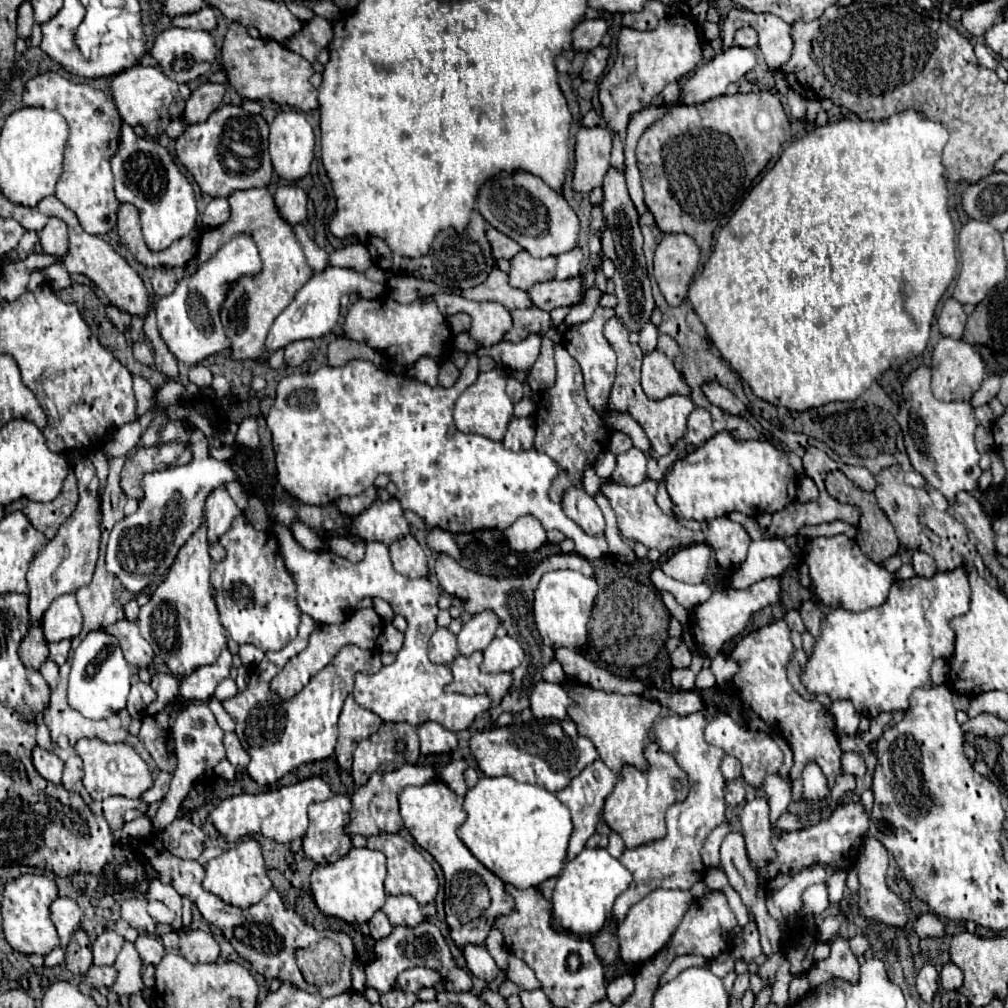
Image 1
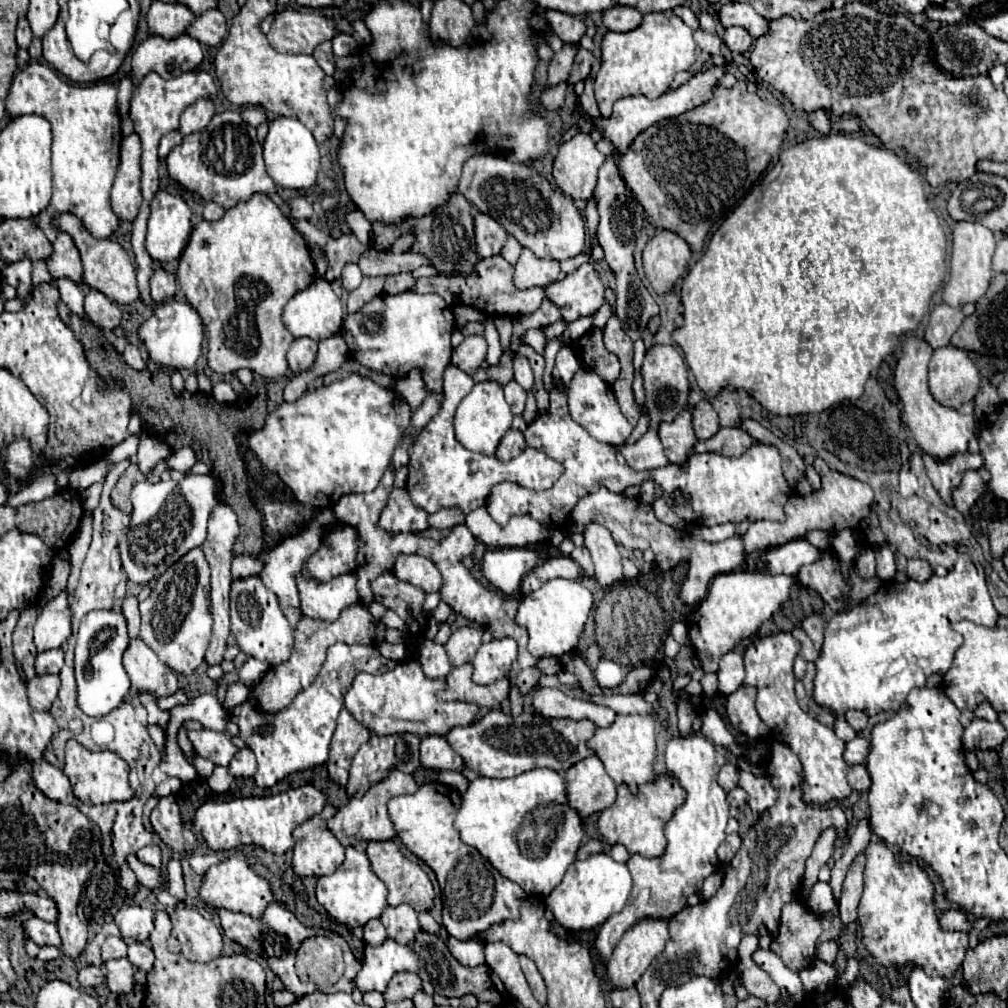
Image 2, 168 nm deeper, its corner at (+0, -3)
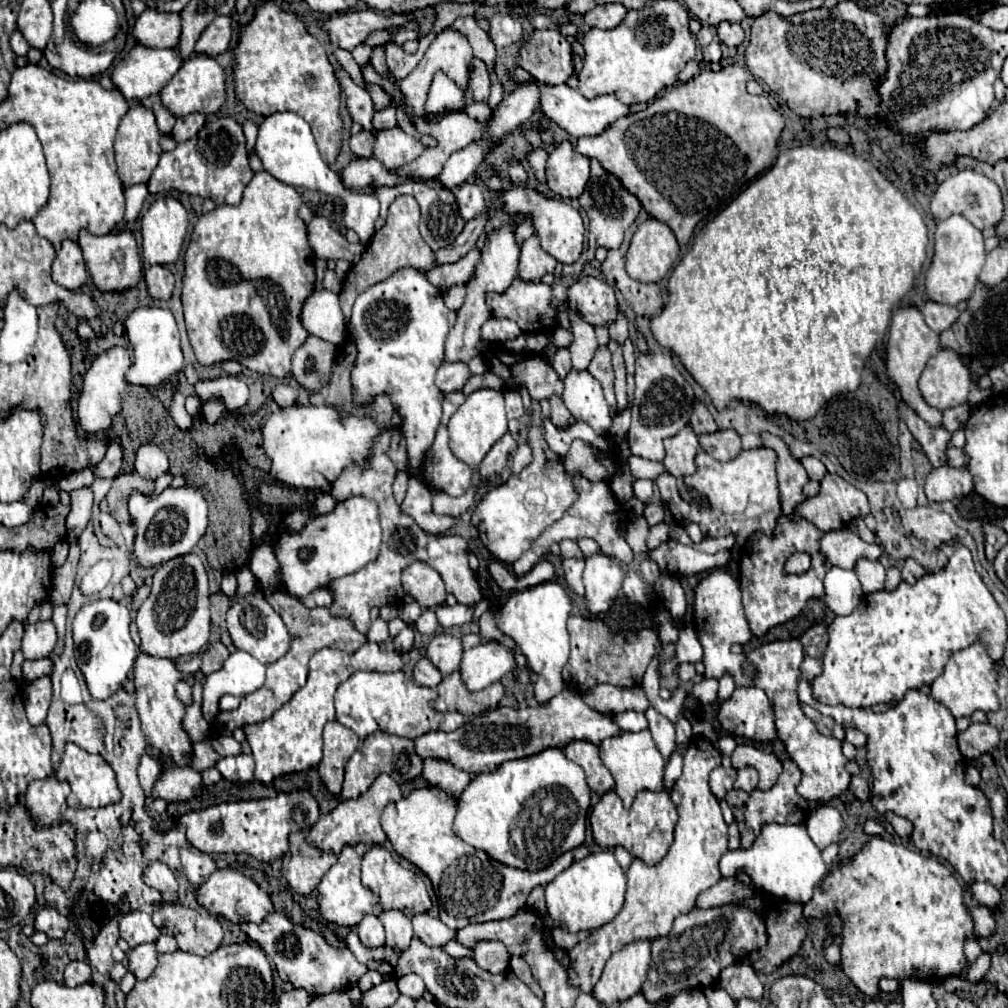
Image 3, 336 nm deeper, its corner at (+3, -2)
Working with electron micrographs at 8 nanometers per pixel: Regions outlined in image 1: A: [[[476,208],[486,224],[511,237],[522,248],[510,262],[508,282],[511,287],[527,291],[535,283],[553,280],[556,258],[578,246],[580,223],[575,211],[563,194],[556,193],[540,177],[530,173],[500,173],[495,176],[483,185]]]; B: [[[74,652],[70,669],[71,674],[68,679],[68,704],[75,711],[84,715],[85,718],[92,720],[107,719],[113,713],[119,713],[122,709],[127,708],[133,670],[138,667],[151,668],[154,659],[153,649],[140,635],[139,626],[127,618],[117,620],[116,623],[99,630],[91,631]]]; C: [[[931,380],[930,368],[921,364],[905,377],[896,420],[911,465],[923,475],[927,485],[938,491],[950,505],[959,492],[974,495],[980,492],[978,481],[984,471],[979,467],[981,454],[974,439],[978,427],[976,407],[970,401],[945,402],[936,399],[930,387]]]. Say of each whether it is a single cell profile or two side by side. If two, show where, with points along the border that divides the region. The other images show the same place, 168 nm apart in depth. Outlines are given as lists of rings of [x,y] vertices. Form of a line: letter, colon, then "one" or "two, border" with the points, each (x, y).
A: two, border (522, 250), (527, 250), (538, 257), (552, 255), (555, 258)
B: two, border (101, 628), (115, 638), (126, 662), (133, 669)
C: one

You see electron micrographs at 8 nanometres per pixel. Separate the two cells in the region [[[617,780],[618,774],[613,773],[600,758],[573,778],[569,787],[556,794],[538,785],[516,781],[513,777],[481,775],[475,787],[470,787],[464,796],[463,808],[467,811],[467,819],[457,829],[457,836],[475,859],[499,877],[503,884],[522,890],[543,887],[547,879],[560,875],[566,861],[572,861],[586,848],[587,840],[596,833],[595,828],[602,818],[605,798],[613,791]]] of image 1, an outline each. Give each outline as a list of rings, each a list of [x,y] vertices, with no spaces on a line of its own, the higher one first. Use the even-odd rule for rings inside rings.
[[[597,758],[591,765],[583,769],[582,773],[571,780],[569,787],[556,793],[557,799],[569,808],[572,816],[573,829],[568,842],[566,861],[575,859],[583,851],[583,848],[586,848],[589,837],[596,833],[595,828],[600,818],[602,818],[605,798],[607,798],[610,791],[613,791],[617,780],[618,774],[613,773],[600,758]]]
[[[481,775],[464,798],[467,819],[457,829],[457,836],[475,859],[503,884],[525,890],[543,887],[547,879],[560,875],[573,824],[569,808],[557,799],[556,794],[513,777]]]

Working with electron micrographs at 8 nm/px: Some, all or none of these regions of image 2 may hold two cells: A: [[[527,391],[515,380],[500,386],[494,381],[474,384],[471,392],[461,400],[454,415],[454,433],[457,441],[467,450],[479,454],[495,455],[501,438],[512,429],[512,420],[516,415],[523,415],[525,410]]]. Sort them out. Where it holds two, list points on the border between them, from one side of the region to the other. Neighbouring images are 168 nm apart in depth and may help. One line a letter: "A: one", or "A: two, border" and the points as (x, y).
A: two, border (503, 386), (504, 400), (510, 407), (510, 411), (515, 415)

